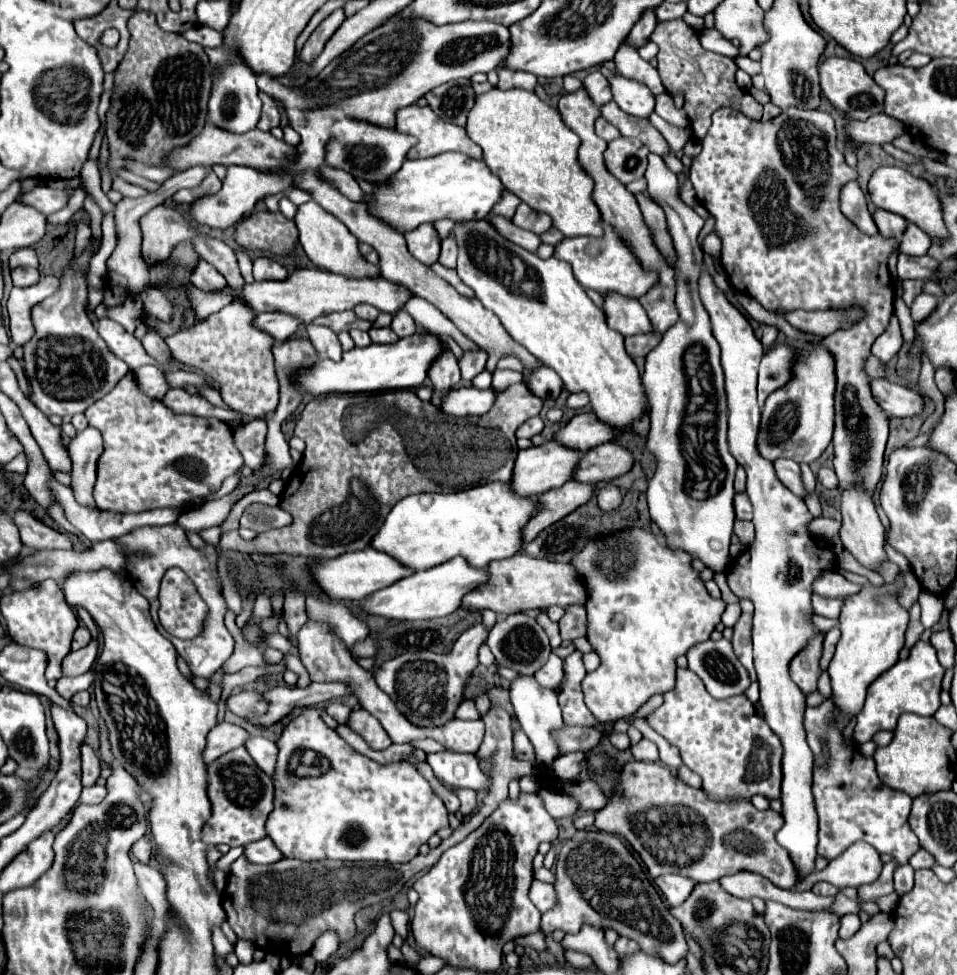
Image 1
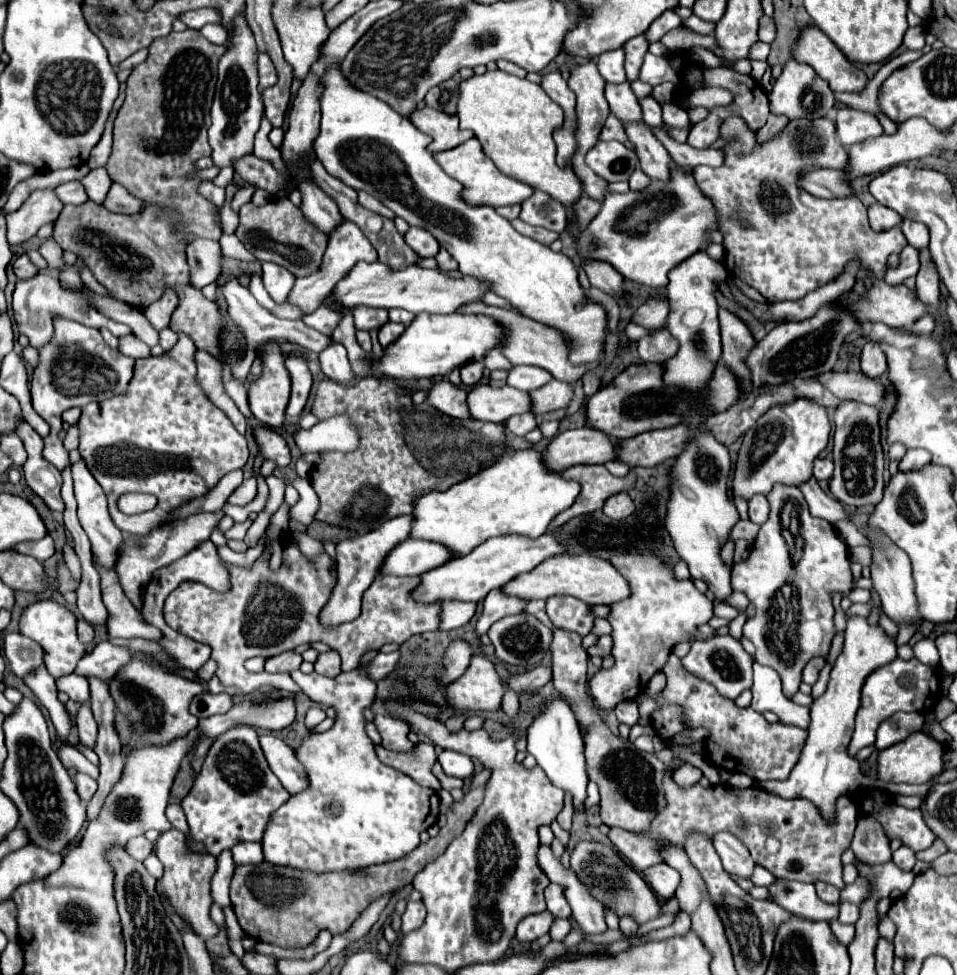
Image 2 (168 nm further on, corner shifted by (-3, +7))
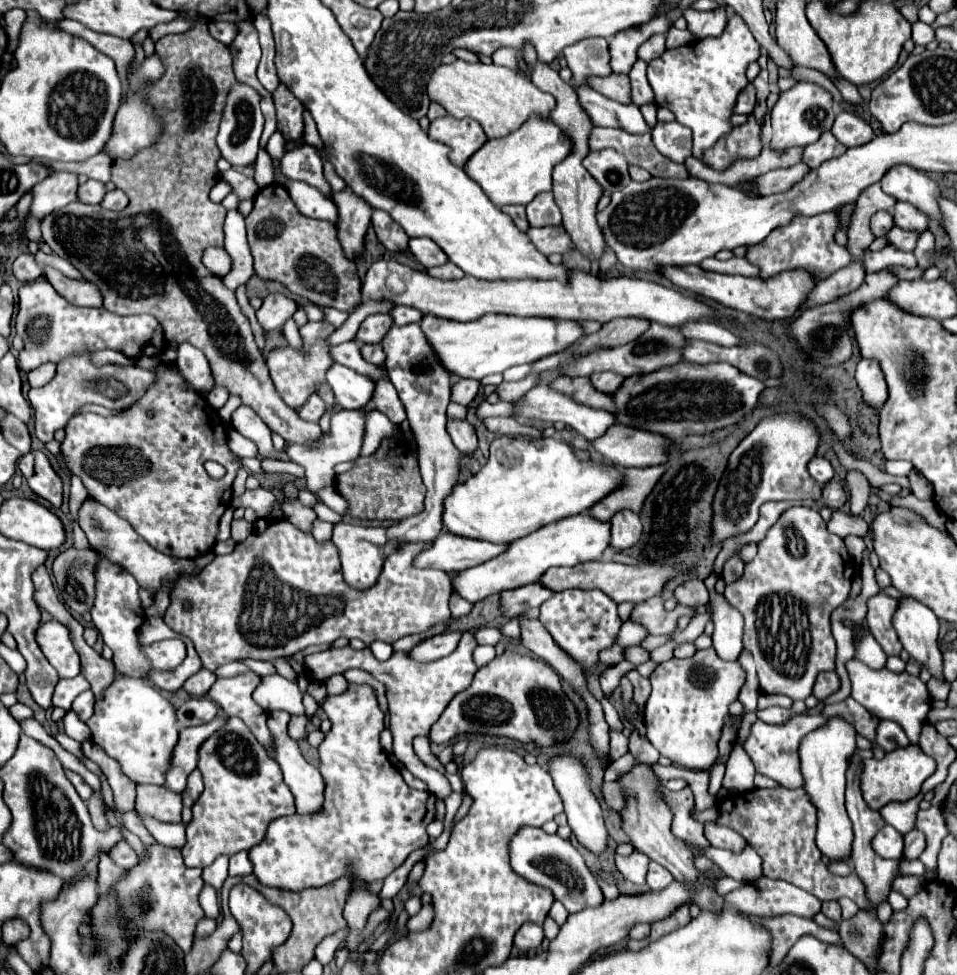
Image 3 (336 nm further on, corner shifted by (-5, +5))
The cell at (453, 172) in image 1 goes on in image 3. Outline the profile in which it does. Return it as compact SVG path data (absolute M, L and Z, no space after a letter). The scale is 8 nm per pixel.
M531 115L521 129L501 139L489 139L469 161L467 175L475 179L497 207L527 205L535 195L551 191L551 173L571 153L571 139L549 121L549 117Z

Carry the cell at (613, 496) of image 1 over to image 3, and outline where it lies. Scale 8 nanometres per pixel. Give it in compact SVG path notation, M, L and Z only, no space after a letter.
M619 511L611 519L611 547L619 549L619 551L631 549L633 545L639 543L641 531L643 531L643 527L641 527L639 515L635 515L631 511Z

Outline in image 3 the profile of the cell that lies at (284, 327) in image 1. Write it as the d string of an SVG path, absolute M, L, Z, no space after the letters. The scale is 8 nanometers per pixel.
M351 187L333 193L333 201L339 209L339 225L337 225L339 241L345 249L345 255L351 261L357 261L359 253L363 251L363 237L367 225L371 223L373 207L365 199L359 199L359 195L351 191Z

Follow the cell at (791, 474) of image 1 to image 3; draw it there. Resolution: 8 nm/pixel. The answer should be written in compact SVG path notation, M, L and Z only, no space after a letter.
M835 511L833 519L827 523L829 531L847 537L847 535L857 535L857 537L867 537L869 535L869 523L863 517L853 517L843 511Z

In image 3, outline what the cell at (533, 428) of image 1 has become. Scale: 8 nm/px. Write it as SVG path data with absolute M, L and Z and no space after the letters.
M489 417L483 421L485 427L495 435L527 435L527 437L541 437L541 431L533 427L519 425L513 417Z

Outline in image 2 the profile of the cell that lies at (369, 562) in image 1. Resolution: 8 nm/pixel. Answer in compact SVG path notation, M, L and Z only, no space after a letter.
M407 539L391 549L391 553L383 561L379 575L415 577L415 575L421 575L429 569L439 567L449 557L451 557L451 553L441 545L433 545L429 541Z

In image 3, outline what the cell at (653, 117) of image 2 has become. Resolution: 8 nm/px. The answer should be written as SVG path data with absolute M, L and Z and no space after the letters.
M677 121L673 123L657 123L653 133L653 143L671 161L683 165L687 157L691 157L691 129L679 127Z

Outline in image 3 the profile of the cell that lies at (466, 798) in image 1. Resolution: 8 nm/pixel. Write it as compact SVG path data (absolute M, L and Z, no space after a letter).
M415 737L415 739L413 739L413 749L415 749L417 757L419 757L425 765L429 765L429 767L445 773L445 767L443 767L443 765L435 759L435 755L431 753L431 743L429 743L427 737Z

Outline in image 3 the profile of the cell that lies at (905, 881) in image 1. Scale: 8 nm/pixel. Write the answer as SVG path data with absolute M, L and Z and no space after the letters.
M911 829L905 835L905 859L917 859L925 849L925 835L919 829Z

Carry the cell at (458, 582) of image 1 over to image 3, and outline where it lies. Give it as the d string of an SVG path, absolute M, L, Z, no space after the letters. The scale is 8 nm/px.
M579 513L567 519L559 519L559 523L551 523L549 527L541 527L539 531L513 541L509 549L501 553L499 557L493 557L477 567L461 571L459 577L455 579L455 591L463 599L477 603L493 593L501 593L505 589L515 589L527 583L535 583L549 567L561 567L561 565L571 567L577 563L597 561L601 559L601 553L609 547L609 541L611 541L609 529L611 529L609 521L595 519L589 513Z

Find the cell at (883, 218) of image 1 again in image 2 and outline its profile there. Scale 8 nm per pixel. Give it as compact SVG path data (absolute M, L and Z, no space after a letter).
M879 203L869 207L869 223L875 231L885 231L885 229L893 229L897 225L901 225L901 215L889 207L883 207Z

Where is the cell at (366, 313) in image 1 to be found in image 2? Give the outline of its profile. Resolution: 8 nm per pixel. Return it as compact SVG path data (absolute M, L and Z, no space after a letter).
M359 305L357 309L351 309L353 319L355 319L355 327L357 329L379 329L381 325L387 323L387 309L377 309L377 307L367 307L367 305Z

